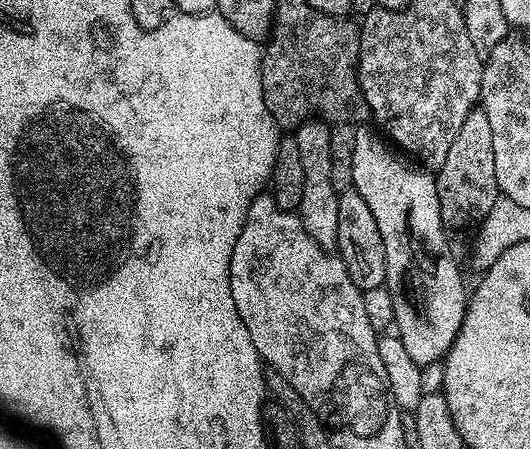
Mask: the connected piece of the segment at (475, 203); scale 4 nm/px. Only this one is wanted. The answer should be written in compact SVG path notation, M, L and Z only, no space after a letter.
M473 109L464 120L460 133L452 142L447 160L436 171L440 213L442 219L451 228L466 227L469 223L481 224L483 217L496 205L500 198L496 181L496 161L492 153L492 128L488 113Z

